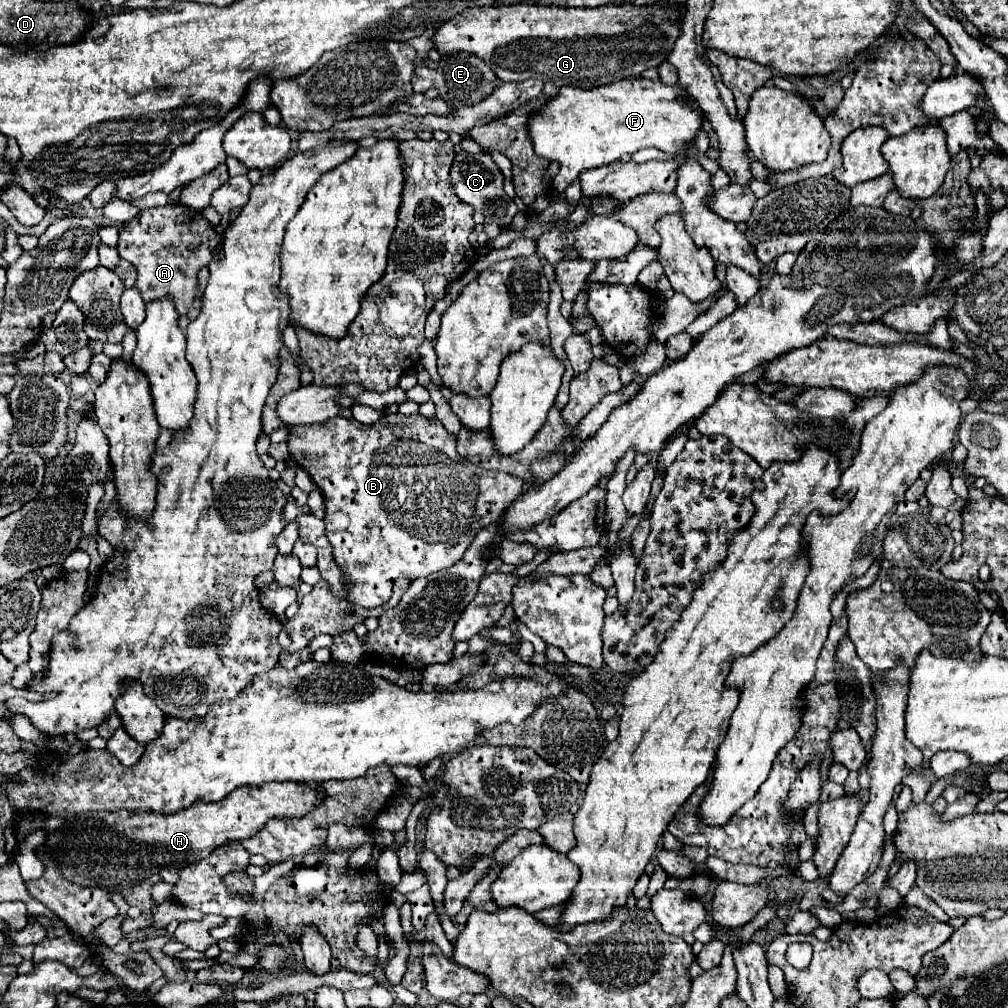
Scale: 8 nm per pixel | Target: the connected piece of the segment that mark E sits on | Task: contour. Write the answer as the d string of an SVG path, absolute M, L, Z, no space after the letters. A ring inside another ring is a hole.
M471 52L447 54L447 56L441 58L437 68L417 66L411 82L413 82L415 92L427 92L429 88L437 88L439 98L443 98L453 108L475 106L481 100L485 100L499 86L499 78L491 72L491 68L487 68L487 64L483 60L479 60L479 56L475 56Z

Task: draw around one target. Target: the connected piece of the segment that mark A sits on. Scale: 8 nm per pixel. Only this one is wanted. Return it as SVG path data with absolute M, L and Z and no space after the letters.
M167 204L141 210L133 220L119 226L119 256L137 268L135 286L145 302L161 296L173 296L179 314L187 314L195 298L195 278L201 266L209 266L213 250L219 248L221 236L207 218L183 204Z

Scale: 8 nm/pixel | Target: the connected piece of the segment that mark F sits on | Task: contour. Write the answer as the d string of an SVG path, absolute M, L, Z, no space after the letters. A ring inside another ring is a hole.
M645 78L633 82L619 80L589 90L561 86L553 98L529 114L527 132L537 156L561 164L563 172L558 172L552 184L564 193L579 172L617 162L623 154L633 154L641 148L653 146L685 158L685 146L695 140L695 132L701 128L701 110L677 102L681 94L685 94L685 88L679 84L665 86L661 80L651 82ZM556 177L561 178L563 185L556 182Z

